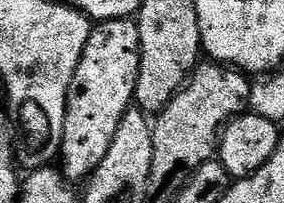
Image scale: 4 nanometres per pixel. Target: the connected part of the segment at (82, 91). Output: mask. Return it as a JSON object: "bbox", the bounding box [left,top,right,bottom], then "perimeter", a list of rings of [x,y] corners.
{"bbox":[59,18,140,183],"perimeter":[[[116,18],[110,22],[97,22],[94,25],[91,36],[87,40],[87,48],[83,48],[79,68],[75,68],[75,76],[67,92],[67,116],[63,124],[59,169],[70,183],[84,183],[93,170],[99,168],[99,164],[103,164],[103,156],[107,156],[107,148],[111,148],[111,140],[115,140],[119,120],[123,120],[125,113],[134,105],[140,63],[139,28],[133,18]]]}

